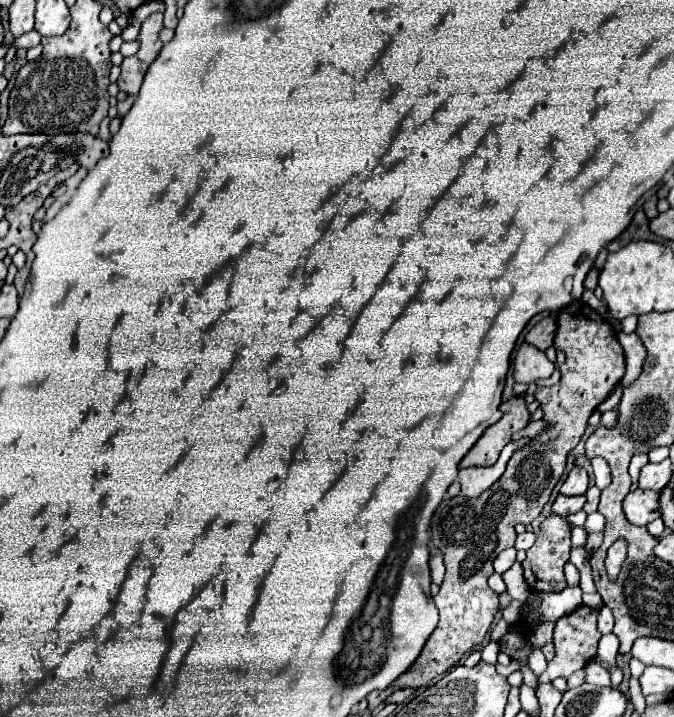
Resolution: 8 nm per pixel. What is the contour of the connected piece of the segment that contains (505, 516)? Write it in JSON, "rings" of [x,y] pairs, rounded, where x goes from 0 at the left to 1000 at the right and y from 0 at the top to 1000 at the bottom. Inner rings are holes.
{"rings":[[[853,420],[826,437],[826,467],[820,484],[835,490],[841,498],[841,503],[829,512],[832,531],[820,540],[800,540],[794,548],[794,556],[809,576],[806,584],[815,587],[818,598],[794,609],[785,623],[767,629],[731,679],[708,696],[693,696],[690,690],[660,696],[639,724],[639,755],[657,768],[663,791],[660,810],[642,833],[651,849],[651,872],[642,880],[642,888],[631,897],[625,916],[619,916],[619,927],[613,927],[595,950],[586,950],[577,964],[636,955],[639,947],[663,939],[693,908],[720,891],[740,847],[737,827],[731,827],[723,816],[723,805],[731,799],[734,777],[746,766],[761,763],[761,735],[767,729],[788,729],[800,721],[820,679],[838,657],[841,632],[862,615],[871,598],[871,584],[907,551],[927,523],[927,495],[912,462],[865,420]]]}

